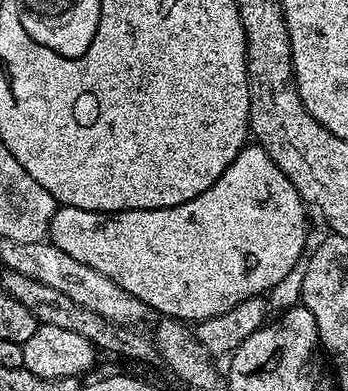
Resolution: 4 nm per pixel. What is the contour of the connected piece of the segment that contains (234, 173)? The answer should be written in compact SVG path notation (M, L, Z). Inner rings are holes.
M247 145L238 153L235 161L231 161L231 165L227 165L227 169L223 169L223 173L219 177L219 181L215 181L215 185L211 185L199 197L195 197L183 205L164 207L163 209L110 212L88 211L87 209L75 209L74 207L61 205L58 206L56 213L51 217L47 239L48 242L54 243L59 249L63 249L63 253L75 257L75 261L83 261L83 265L91 265L91 269L103 273L103 277L111 277L111 281L115 281L115 285L119 285L127 293L131 293L136 299L147 304L150 312L178 321L188 321L187 319L200 321L227 313L236 303L242 303L244 299L255 299L264 296L266 294L264 291L279 286L292 273L293 266L297 262L298 266L303 259L301 250L305 247L304 210L306 211L306 208L302 204L295 185L291 185L291 181L279 169L279 165L275 165L275 161L271 161L271 157L260 145Z

